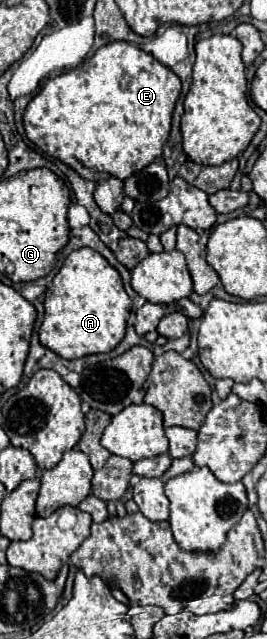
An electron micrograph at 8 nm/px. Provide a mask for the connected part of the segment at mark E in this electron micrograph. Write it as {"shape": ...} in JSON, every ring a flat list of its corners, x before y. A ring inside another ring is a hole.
{"shape":[[113,41,99,47,95,55,77,69,69,69,57,77,47,79,43,89,27,105,23,125,31,143,75,169,81,177,95,183,109,177,123,181,161,157,163,145,171,131,171,117,179,95,181,81,169,67,161,65,155,57,135,45]]}

